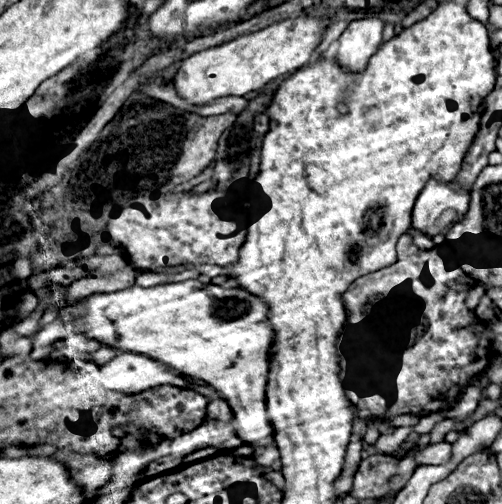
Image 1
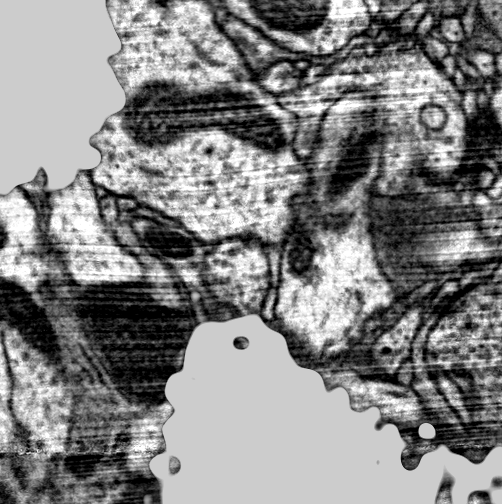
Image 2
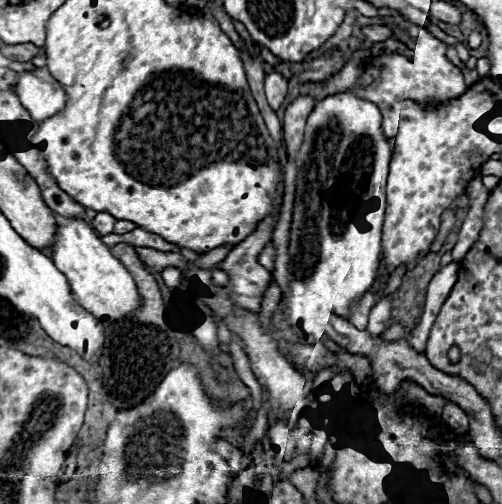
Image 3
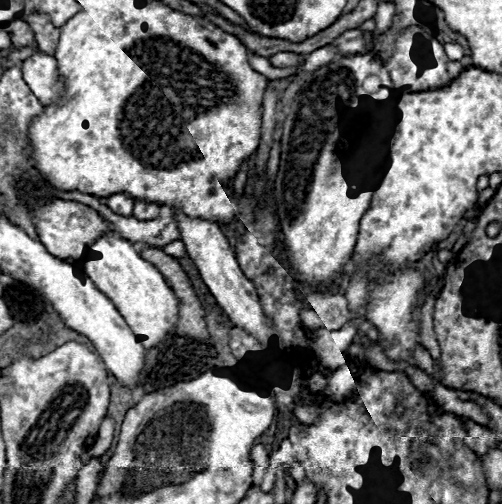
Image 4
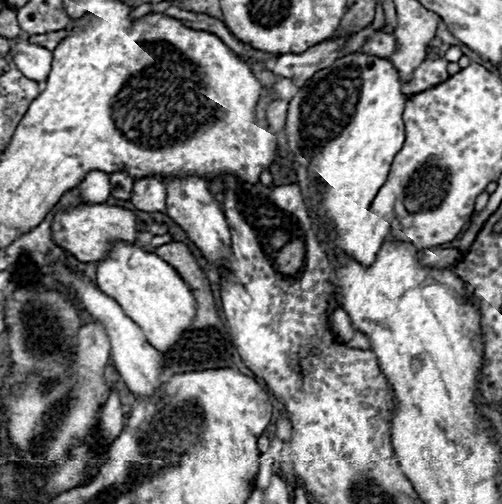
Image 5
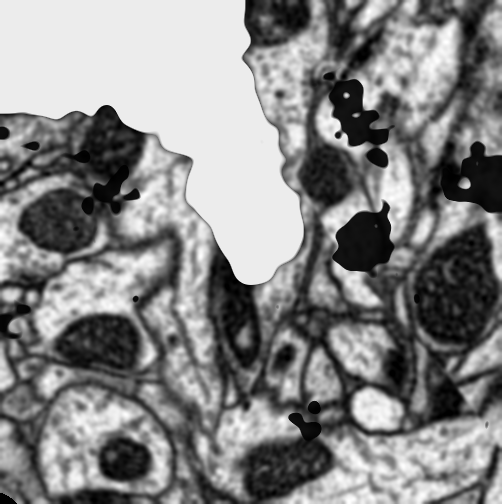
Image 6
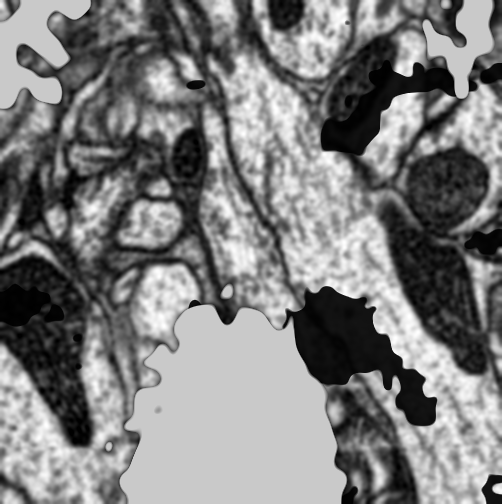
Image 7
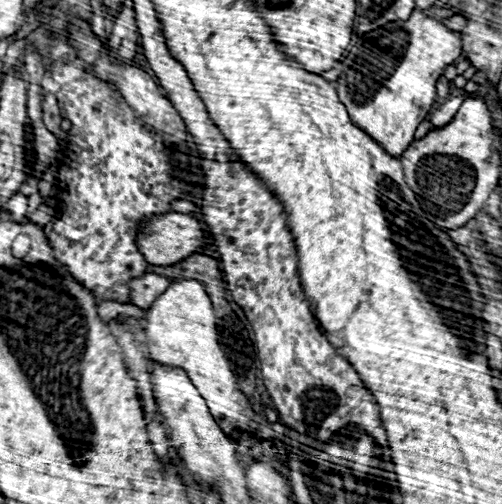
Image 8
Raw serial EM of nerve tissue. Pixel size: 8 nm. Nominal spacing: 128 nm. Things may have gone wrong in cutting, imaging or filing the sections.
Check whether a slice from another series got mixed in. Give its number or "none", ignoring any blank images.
none

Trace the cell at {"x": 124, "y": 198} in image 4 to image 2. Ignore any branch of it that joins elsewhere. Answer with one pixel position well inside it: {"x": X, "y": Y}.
{"x": 109, "y": 206}

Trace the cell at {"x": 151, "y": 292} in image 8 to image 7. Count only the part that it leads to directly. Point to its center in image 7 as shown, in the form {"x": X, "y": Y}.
{"x": 120, "y": 293}

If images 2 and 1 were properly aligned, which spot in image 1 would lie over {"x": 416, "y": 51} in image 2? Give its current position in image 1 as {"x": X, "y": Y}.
{"x": 490, "y": 354}

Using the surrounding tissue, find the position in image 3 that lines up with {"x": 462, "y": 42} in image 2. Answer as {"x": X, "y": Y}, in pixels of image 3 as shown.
{"x": 467, "y": 24}

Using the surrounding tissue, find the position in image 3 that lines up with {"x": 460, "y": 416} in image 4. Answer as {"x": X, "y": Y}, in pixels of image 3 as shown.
{"x": 469, "y": 424}

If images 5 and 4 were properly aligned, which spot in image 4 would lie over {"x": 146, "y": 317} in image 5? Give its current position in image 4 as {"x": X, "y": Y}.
{"x": 146, "y": 324}

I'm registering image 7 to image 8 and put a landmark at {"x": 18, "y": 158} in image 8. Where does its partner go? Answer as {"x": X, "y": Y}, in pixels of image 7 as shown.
{"x": 20, "y": 173}

